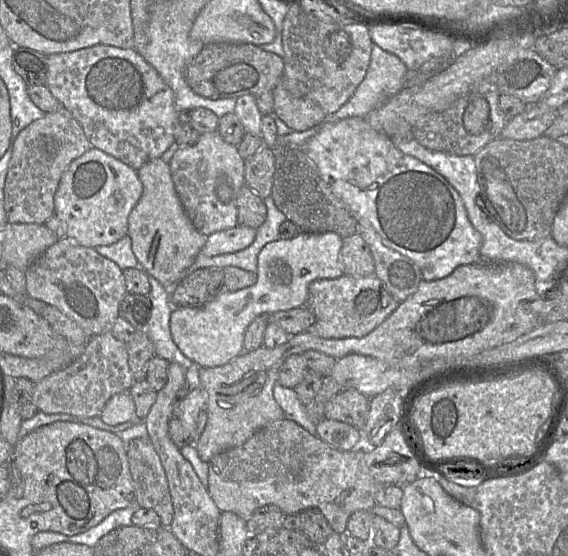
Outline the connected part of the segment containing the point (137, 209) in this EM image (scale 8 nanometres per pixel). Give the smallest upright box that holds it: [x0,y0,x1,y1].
[127,158,207,295]

